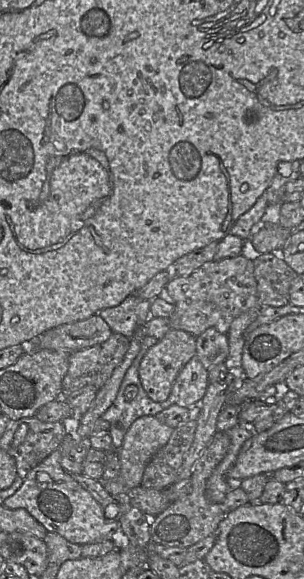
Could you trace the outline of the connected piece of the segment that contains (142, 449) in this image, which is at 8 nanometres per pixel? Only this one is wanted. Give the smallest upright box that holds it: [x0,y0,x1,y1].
[104,415,174,495]

